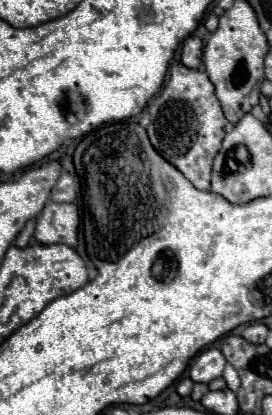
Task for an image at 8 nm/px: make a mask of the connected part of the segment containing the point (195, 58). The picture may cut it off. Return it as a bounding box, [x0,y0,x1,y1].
[182,35,202,67]

